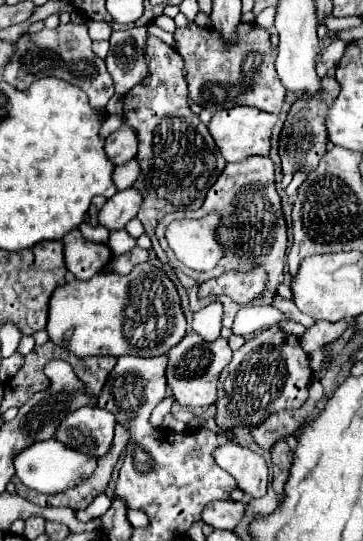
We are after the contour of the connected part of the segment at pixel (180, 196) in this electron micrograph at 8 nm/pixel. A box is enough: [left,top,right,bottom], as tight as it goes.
[122,36,226,264]

